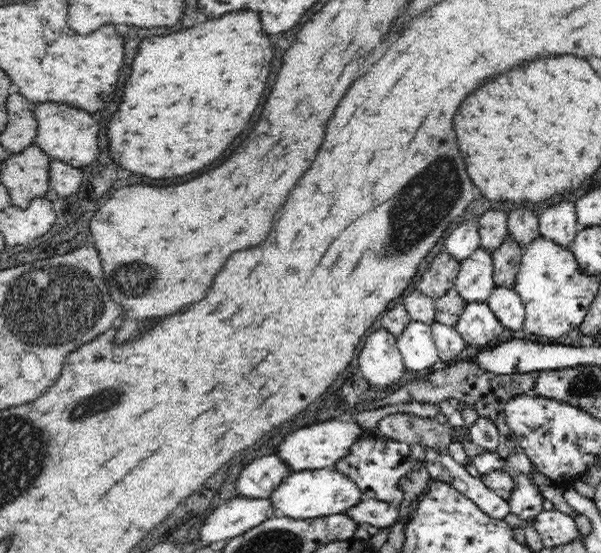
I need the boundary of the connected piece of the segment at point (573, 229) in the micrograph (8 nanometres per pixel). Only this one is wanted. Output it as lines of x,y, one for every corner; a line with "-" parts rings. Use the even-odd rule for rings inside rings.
562,200
539,215
540,236
568,249
584,227
577,222
576,203

